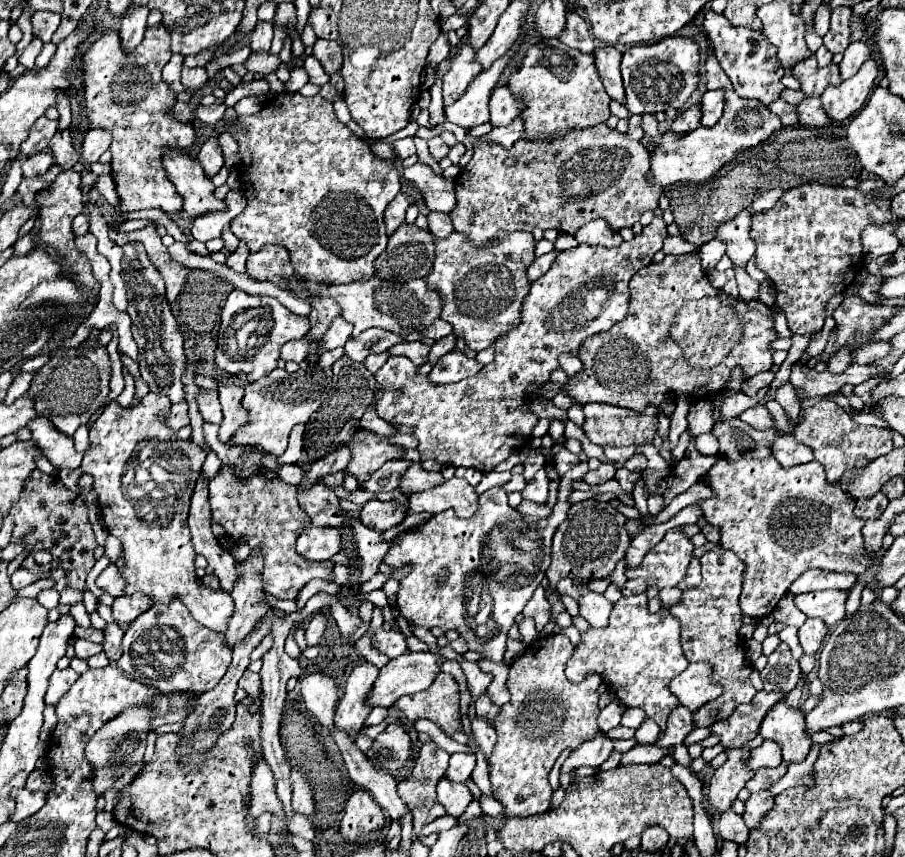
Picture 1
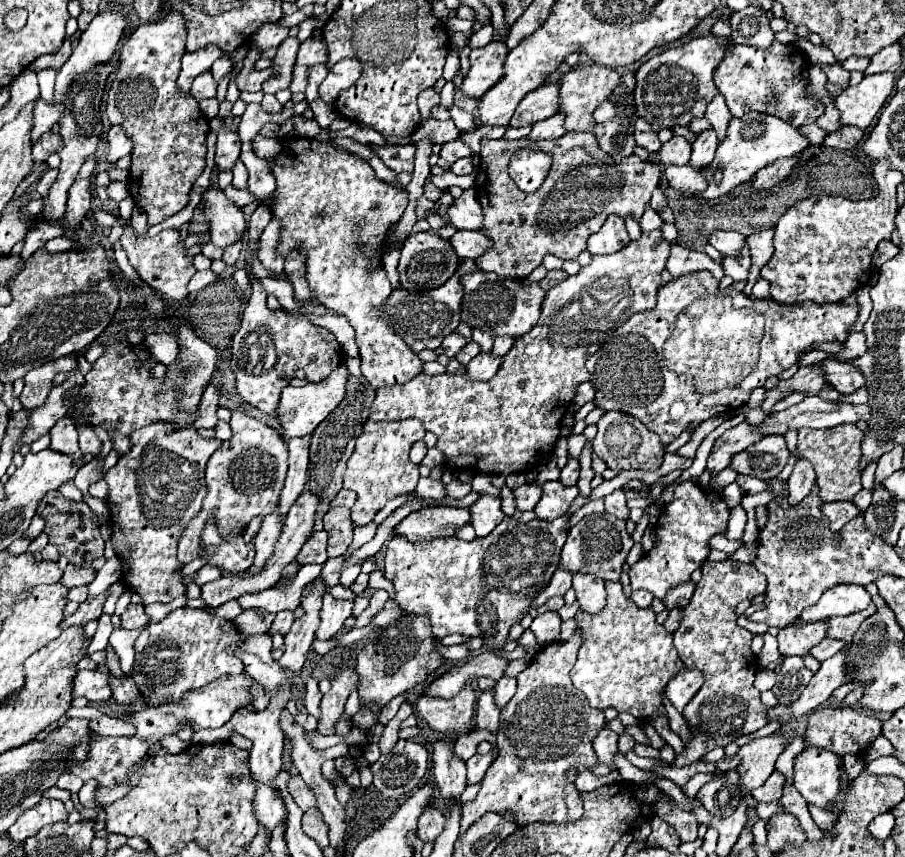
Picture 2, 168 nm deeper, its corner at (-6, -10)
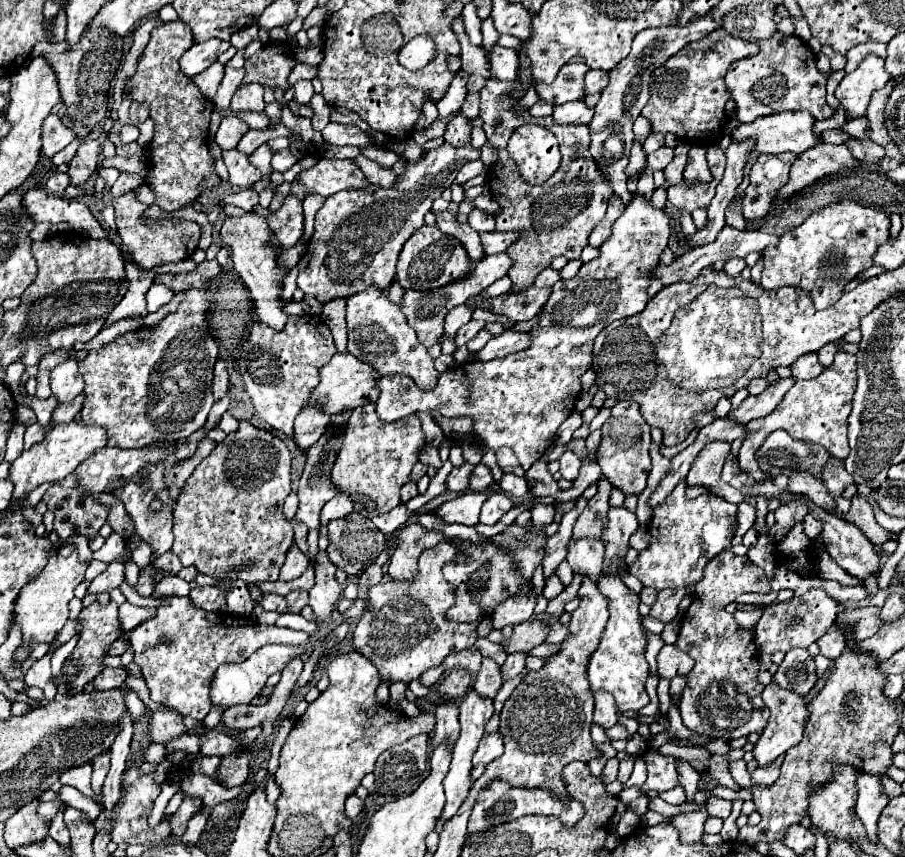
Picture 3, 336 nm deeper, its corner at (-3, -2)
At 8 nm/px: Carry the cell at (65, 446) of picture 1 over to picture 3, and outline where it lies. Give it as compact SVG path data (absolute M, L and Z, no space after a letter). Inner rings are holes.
M82 394L76 396L68 404L60 404L52 414L52 424L68 424L68 422L72 422L74 416L80 412L80 408L82 408Z

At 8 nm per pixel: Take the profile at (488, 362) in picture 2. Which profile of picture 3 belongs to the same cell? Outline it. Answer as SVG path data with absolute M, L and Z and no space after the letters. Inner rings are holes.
M504 330L502 334L498 336L492 336L488 340L488 344L476 354L480 362L490 362L490 360L496 360L496 358L504 358L508 354L514 354L514 352L520 352L528 346L530 338L528 334L524 332L512 332L512 330Z

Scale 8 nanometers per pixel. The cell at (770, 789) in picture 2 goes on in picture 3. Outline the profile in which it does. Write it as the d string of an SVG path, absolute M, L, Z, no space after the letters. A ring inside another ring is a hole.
M778 756L772 764L768 764L764 768L756 768L752 772L752 784L756 784L756 786L772 786L778 780L778 776L780 776L780 764L782 764L782 760L784 758Z

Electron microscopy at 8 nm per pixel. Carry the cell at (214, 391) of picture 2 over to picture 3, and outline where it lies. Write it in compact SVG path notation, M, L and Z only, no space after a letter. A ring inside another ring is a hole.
M218 360L218 362L216 362L212 392L214 392L214 400L216 400L216 402L218 402L220 398L224 398L226 392L228 392L228 370L226 370L224 360Z

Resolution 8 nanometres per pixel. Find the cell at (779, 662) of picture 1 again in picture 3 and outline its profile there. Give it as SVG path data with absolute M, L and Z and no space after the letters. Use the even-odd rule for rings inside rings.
M792 648L790 652L786 652L782 664L778 666L774 682L790 692L804 696L816 682L814 670L814 658L808 654L806 648Z

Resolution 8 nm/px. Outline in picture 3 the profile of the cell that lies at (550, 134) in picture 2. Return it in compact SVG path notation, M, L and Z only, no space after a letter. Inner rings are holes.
M582 100L556 106L552 112L554 124L588 124L592 120L592 108L586 108Z

